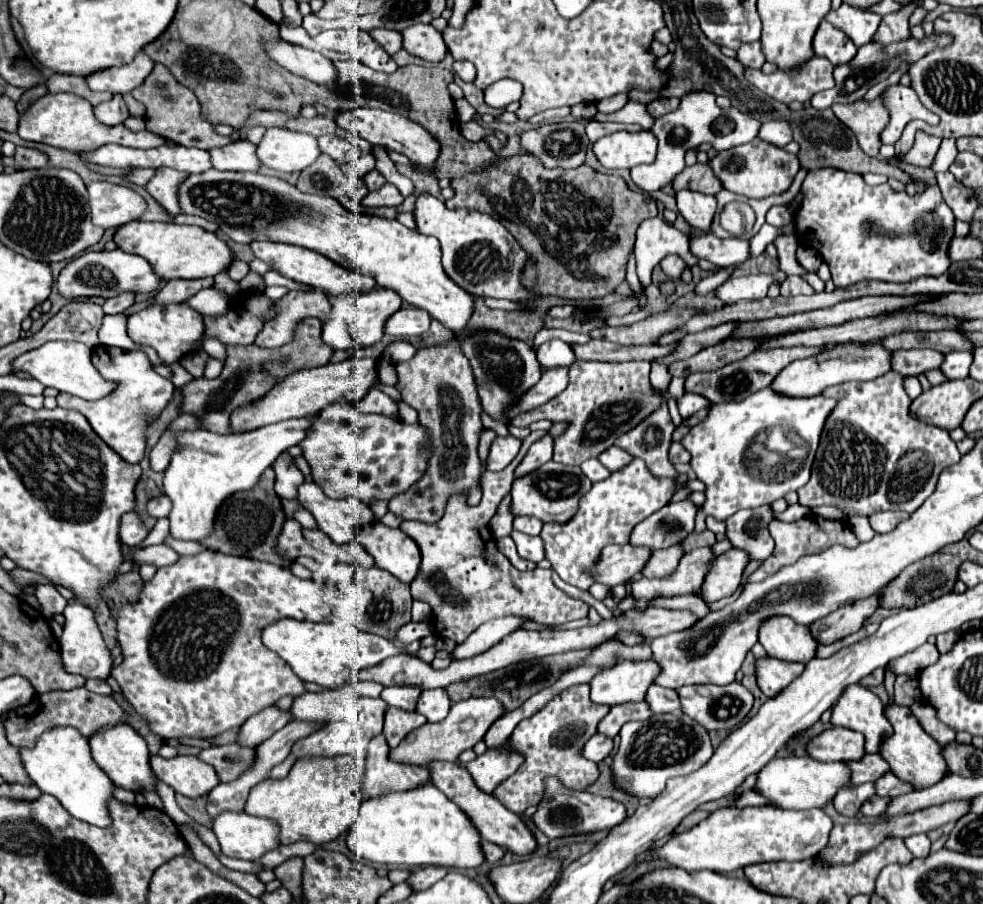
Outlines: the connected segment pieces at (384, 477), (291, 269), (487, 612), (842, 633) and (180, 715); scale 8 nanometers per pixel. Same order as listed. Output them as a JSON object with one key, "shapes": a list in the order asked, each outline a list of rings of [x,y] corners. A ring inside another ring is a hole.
{"shapes":[[[[337,402],[317,414],[313,426],[309,428],[307,438],[299,446],[303,448],[303,456],[311,466],[313,480],[323,488],[323,492],[329,498],[357,496],[361,502],[369,504],[375,498],[393,498],[395,494],[405,492],[417,480],[421,480],[427,460],[431,456],[431,448],[427,448],[427,454],[419,452],[421,442],[429,444],[429,438],[419,424],[409,426],[401,420],[395,422],[379,414],[361,414],[353,404]]],[[[265,240],[265,242],[253,242],[251,250],[259,260],[273,266],[273,270],[277,270],[279,274],[283,274],[295,282],[301,282],[301,284],[311,284],[311,286],[323,288],[323,290],[327,290],[327,294],[333,294],[333,296],[353,294],[359,290],[375,288],[375,280],[371,276],[357,274],[355,270],[345,270],[343,266],[337,266],[333,260],[329,260],[329,258],[317,254],[315,250],[309,250],[309,248],[299,248],[293,244],[277,244],[277,242],[273,244],[273,242]]],[[[531,432],[513,458],[513,462],[501,472],[485,472],[481,478],[483,500],[477,506],[469,506],[463,494],[457,494],[447,502],[445,516],[437,524],[425,524],[415,520],[405,520],[401,530],[409,534],[421,550],[421,566],[417,578],[411,582],[413,600],[423,600],[433,610],[433,632],[439,638],[449,638],[457,644],[465,642],[483,622],[491,618],[519,616],[537,624],[561,626],[571,620],[587,616],[589,606],[581,600],[567,596],[551,582],[551,570],[535,568],[531,572],[521,572],[513,568],[509,558],[501,554],[495,546],[493,534],[489,532],[489,520],[497,512],[499,502],[509,494],[513,484],[513,470],[523,460],[529,446],[539,440],[545,432]],[[447,588],[447,594],[437,592]]],[[[875,594],[873,598],[865,598],[861,602],[855,602],[853,606],[835,610],[833,614],[809,624],[809,632],[813,634],[813,638],[817,638],[819,644],[833,644],[833,642],[857,632],[863,626],[863,622],[879,606],[877,598],[879,598],[879,594]]],[[[203,550],[199,554],[193,556],[181,556],[175,564],[159,568],[157,574],[143,586],[139,600],[133,604],[123,604],[121,612],[117,612],[117,640],[121,644],[123,650],[123,662],[121,666],[117,666],[113,670],[113,678],[119,682],[119,686],[123,688],[123,696],[127,698],[127,702],[137,710],[137,714],[147,722],[149,730],[157,736],[161,736],[163,740],[171,740],[171,738],[179,738],[179,736],[195,736],[195,738],[213,738],[223,734],[229,728],[239,728],[249,716],[261,712],[267,706],[273,706],[279,698],[283,696],[301,696],[305,692],[303,688],[303,680],[297,678],[297,674],[293,674],[293,670],[289,668],[289,664],[285,664],[285,660],[281,660],[277,654],[273,654],[269,648],[263,646],[261,642],[261,630],[281,618],[293,618],[293,620],[303,620],[303,622],[331,622],[331,616],[335,612],[337,606],[337,598],[340,595],[341,608],[344,615],[349,620],[349,626],[355,626],[351,622],[351,616],[355,614],[357,608],[357,585],[354,583],[354,573],[357,568],[356,562],[345,564],[345,580],[343,576],[339,578],[341,582],[317,582],[317,580],[301,580],[297,576],[293,576],[289,570],[269,564],[269,562],[259,562],[259,560],[251,560],[251,558],[239,558],[239,556],[225,556],[225,554],[217,554],[213,550]]]]}

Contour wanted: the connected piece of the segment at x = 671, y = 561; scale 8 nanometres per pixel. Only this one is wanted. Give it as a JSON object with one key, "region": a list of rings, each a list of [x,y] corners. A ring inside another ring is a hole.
{"region":[[[681,542],[677,546],[669,546],[667,550],[655,550],[649,564],[643,570],[643,576],[645,578],[661,578],[661,576],[671,574],[677,568],[683,554],[685,552],[683,552]]]}

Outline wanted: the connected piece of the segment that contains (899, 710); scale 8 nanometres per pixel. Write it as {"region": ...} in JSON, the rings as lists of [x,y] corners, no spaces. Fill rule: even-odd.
{"region":[[[887,704],[885,706],[885,718],[891,722],[893,734],[891,734],[891,738],[885,740],[885,744],[881,744],[881,756],[889,762],[891,772],[897,774],[901,780],[915,784],[917,790],[933,786],[935,782],[939,782],[947,774],[947,764],[941,756],[941,744],[937,744],[921,728],[921,724],[917,722],[917,718],[911,714],[911,710],[907,706]]]}

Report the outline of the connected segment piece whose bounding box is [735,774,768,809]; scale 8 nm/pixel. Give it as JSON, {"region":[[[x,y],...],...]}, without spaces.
{"region":[[[757,774],[750,775],[743,783],[746,783],[743,793],[739,796],[736,802],[736,807],[742,809],[747,806],[761,806],[768,804],[768,800],[765,798],[760,798],[753,787],[757,780]]]}

